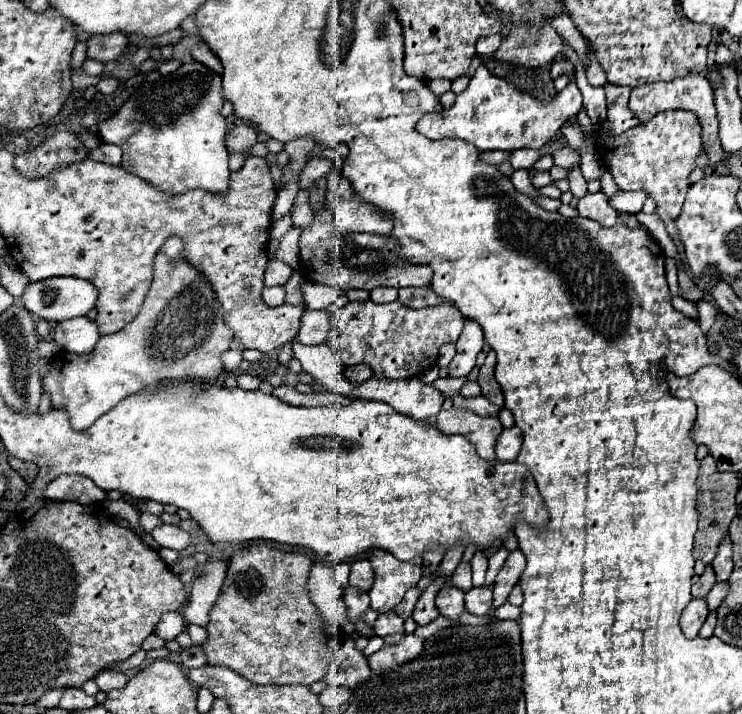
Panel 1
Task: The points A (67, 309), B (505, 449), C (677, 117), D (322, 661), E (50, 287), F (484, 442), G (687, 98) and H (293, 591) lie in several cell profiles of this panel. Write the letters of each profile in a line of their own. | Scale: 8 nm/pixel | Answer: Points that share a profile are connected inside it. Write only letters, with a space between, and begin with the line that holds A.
A E
B
C
D H
F
G

